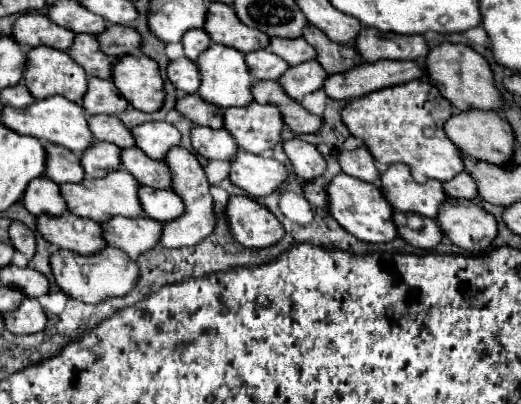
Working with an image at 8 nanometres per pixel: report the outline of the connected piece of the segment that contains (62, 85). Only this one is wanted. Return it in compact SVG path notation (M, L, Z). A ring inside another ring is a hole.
M36 46L36 48L28 50L28 66L24 70L24 84L38 100L54 96L54 94L62 94L68 100L74 100L80 104L82 96L88 88L88 76L84 72L84 68L80 68L80 64L76 64L68 56L68 52L60 52L56 48L48 48L48 46Z

